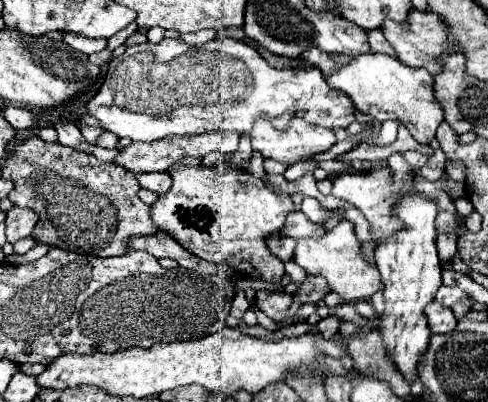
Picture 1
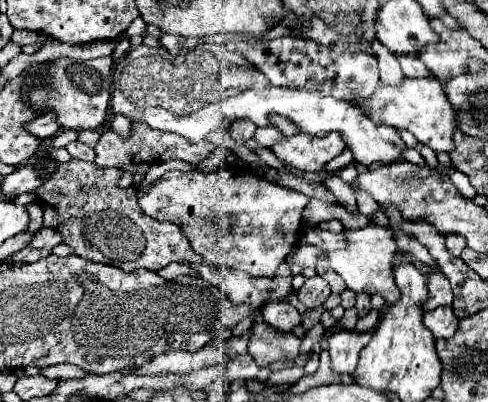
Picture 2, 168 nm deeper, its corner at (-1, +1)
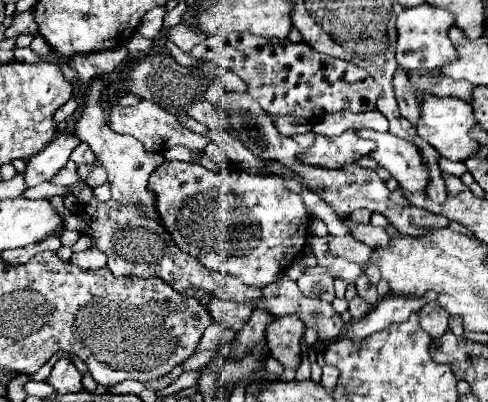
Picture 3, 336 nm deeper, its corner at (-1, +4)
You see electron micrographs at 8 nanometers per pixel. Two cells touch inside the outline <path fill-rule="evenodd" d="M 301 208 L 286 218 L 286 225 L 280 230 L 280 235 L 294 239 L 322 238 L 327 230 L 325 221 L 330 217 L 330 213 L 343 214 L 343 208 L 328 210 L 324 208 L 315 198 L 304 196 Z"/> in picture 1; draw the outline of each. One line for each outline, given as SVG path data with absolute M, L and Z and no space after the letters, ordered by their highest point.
M304 196L302 201L300 206L301 212L305 214L310 222L314 222L314 224L324 225L325 221L330 217L330 213L343 214L344 212L343 208L337 208L336 211L333 209L328 210L319 204L318 200L309 196Z
M301 209L295 211L286 218L286 225L280 230L280 235L294 239L322 238L327 230L325 226L314 224L301 212Z

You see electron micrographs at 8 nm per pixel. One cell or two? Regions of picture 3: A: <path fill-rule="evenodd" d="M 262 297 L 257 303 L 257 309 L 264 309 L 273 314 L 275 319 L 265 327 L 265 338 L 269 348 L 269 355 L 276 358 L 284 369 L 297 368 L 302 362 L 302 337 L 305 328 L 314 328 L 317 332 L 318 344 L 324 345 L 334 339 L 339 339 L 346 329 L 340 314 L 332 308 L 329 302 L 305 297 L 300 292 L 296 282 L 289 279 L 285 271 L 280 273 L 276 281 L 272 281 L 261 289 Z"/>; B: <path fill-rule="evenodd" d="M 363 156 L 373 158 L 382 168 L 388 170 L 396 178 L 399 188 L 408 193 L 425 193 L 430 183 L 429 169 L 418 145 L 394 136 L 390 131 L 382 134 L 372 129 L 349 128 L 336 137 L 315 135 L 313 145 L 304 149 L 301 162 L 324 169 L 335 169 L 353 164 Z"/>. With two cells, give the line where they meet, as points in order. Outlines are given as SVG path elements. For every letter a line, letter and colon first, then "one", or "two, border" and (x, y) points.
A: two, border (275, 317), (294, 314), (305, 327)
B: two, border (357, 129), (356, 131), (362, 137), (371, 139), (376, 145), (376, 149), (368, 155)

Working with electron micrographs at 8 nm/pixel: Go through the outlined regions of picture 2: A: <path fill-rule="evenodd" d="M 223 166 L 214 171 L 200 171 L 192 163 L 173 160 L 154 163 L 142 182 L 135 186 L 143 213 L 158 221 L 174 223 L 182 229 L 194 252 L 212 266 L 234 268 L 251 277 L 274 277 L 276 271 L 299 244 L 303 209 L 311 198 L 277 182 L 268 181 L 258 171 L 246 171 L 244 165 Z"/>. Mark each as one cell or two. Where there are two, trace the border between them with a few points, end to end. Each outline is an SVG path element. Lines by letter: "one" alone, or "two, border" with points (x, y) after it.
A: two, border (196, 168), (183, 172), (177, 169), (168, 170), (147, 184), (139, 192)

